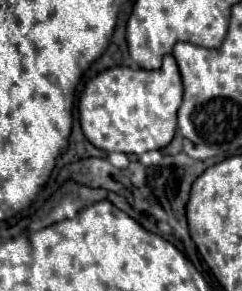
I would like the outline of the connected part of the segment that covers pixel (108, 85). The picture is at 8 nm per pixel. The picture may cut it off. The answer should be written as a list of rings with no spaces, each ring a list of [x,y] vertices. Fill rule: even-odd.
[[[165,55],[161,69],[133,71],[113,67],[91,79],[79,99],[79,121],[85,137],[101,151],[141,155],[167,147],[177,131],[177,109],[183,101],[183,81],[173,55]]]

